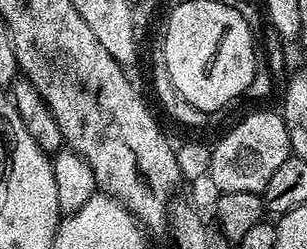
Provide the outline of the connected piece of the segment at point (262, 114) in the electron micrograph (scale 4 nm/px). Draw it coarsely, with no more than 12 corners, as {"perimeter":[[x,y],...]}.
{"perimeter":[[283,113],[248,114],[208,174],[226,192],[263,195],[290,157]]}

